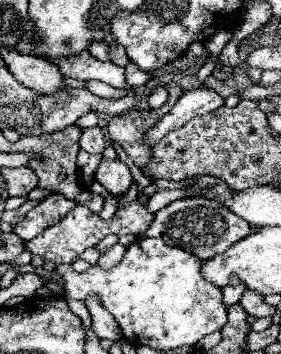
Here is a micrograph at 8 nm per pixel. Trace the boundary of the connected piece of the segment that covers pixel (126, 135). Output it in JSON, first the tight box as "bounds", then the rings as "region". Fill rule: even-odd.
{"bounds":[108,84,182,168],"region":[[[168,84],[168,100],[162,108],[158,110],[128,110],[126,114],[118,114],[108,122],[108,134],[112,140],[116,140],[124,152],[132,158],[132,162],[138,168],[144,168],[146,162],[150,160],[150,146],[142,142],[144,132],[162,118],[166,110],[170,110],[178,98],[182,96],[182,90],[178,84]]]}

